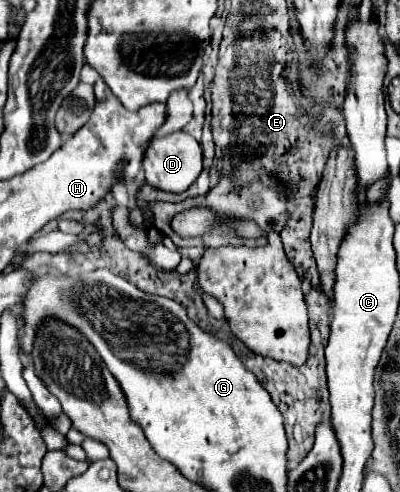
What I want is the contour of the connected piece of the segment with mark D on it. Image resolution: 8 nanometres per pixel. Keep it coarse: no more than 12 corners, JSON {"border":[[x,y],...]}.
{"border":[[186,132],[156,136],[146,182],[182,194],[202,172],[202,148]]}

